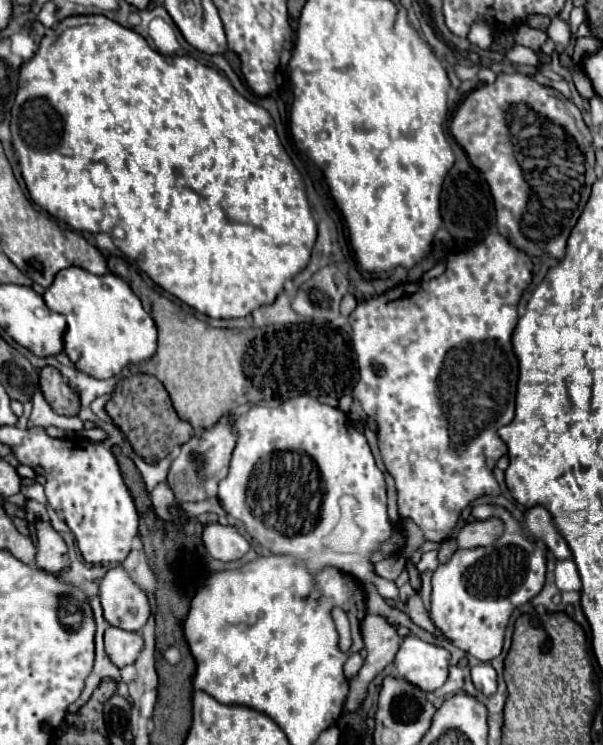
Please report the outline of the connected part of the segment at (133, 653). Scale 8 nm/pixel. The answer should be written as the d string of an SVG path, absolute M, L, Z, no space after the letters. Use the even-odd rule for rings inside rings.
M110 626L104 632L104 646L112 664L118 668L124 668L128 664L134 664L140 650L144 648L144 640L138 632L126 632Z

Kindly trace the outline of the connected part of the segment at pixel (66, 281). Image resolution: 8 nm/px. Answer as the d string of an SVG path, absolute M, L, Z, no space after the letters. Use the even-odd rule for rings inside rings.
M66 268L64 272L58 272L54 284L44 292L44 302L50 310L70 318L64 334L64 352L84 374L112 378L128 364L150 360L156 354L156 324L142 308L140 298L120 276L94 276L82 268Z

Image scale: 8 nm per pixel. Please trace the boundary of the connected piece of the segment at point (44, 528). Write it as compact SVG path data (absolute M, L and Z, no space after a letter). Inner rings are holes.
M36 520L34 528L36 528L36 538L38 538L38 542L36 542L36 566L44 568L46 572L60 574L70 564L64 540L52 528L52 524L46 520Z

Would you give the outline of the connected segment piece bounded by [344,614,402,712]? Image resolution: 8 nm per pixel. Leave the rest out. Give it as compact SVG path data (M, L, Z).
M368 614L364 618L364 644L366 644L366 660L360 672L350 680L350 692L344 702L344 712L356 712L368 694L368 684L394 660L400 636L396 628L382 616Z

